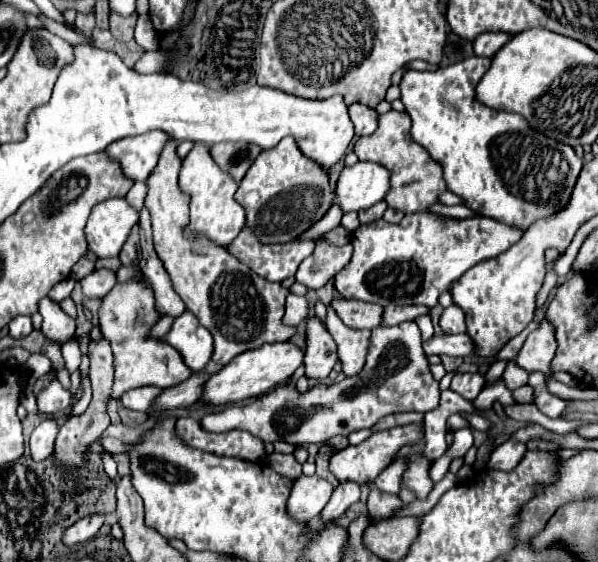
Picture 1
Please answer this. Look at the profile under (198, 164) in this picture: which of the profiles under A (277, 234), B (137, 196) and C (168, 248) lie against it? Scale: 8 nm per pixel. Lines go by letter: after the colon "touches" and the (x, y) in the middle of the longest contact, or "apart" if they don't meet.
A: touches (240, 203)
B: apart
C: touches (188, 213)

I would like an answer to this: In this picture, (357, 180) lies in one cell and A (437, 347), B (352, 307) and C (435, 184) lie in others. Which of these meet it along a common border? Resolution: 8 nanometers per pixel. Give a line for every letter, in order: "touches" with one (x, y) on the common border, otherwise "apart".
A: apart
B: apart
C: touches (385, 167)

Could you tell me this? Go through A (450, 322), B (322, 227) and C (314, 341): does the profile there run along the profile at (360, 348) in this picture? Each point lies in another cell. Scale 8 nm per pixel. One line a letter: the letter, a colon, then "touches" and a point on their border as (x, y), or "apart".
A: apart
B: apart
C: touches (332, 338)

